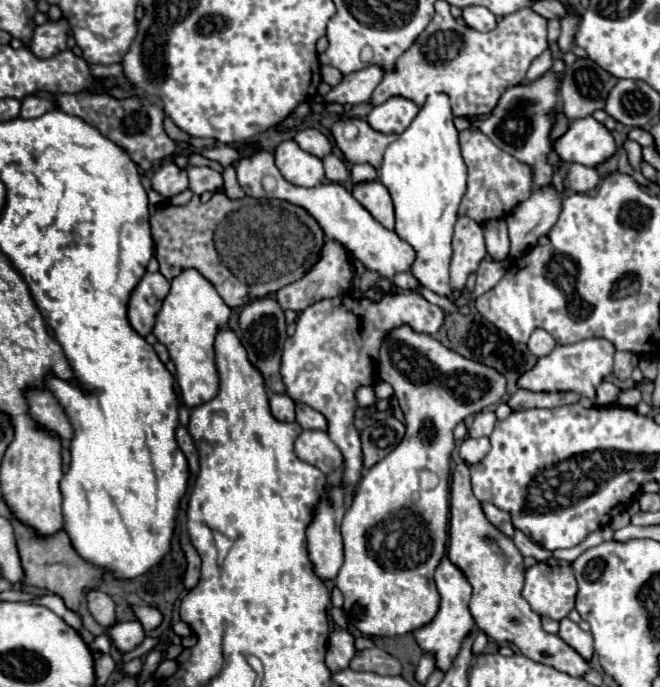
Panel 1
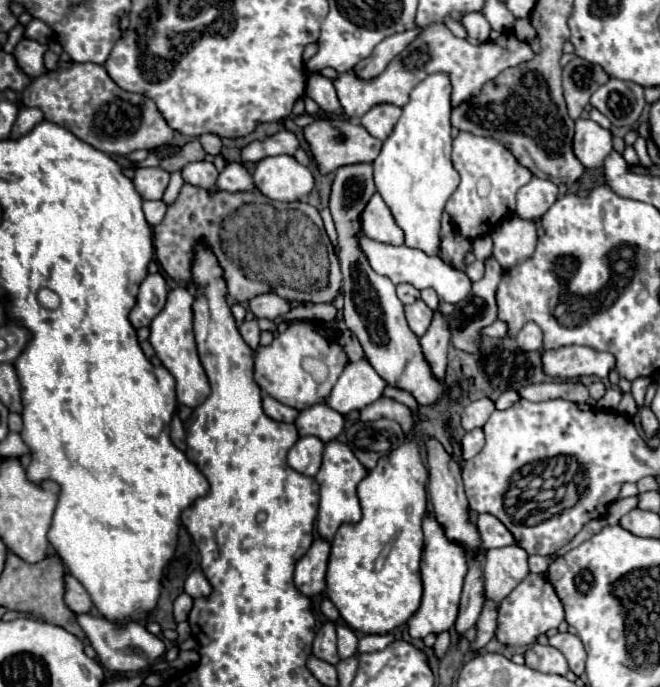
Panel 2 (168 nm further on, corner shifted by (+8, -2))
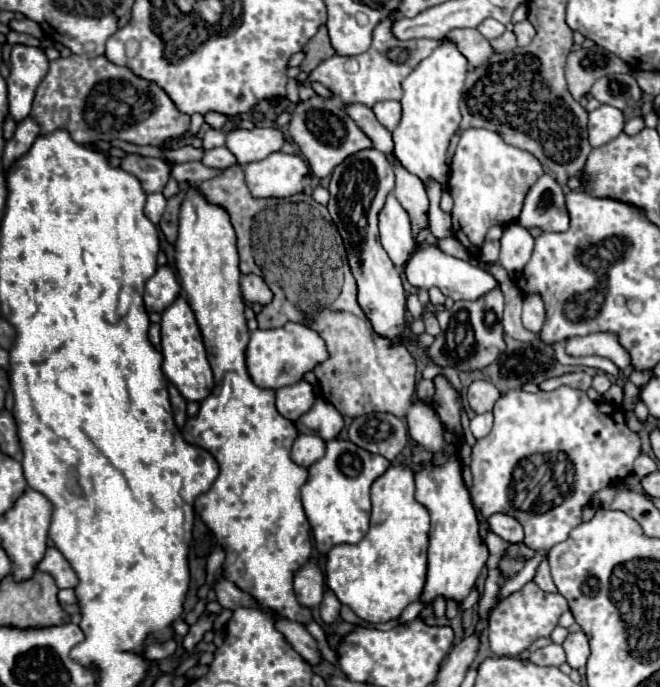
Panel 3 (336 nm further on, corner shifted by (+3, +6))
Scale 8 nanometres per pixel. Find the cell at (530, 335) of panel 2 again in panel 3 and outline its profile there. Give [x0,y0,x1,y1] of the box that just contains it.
[522,295,544,333]

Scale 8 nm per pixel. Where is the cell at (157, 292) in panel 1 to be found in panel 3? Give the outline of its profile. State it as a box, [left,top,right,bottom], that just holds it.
[144,265,180,313]

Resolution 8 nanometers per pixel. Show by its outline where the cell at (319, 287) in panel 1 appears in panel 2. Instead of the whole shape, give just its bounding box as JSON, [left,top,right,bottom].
[249,293,299,321]

